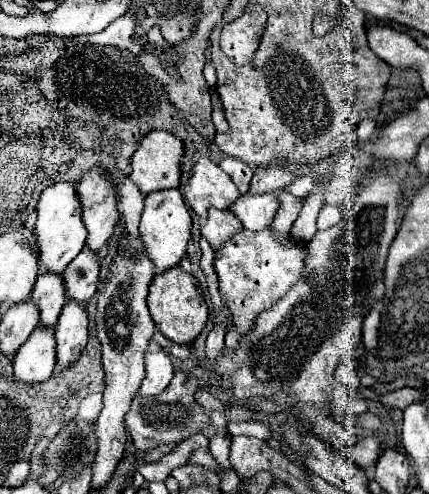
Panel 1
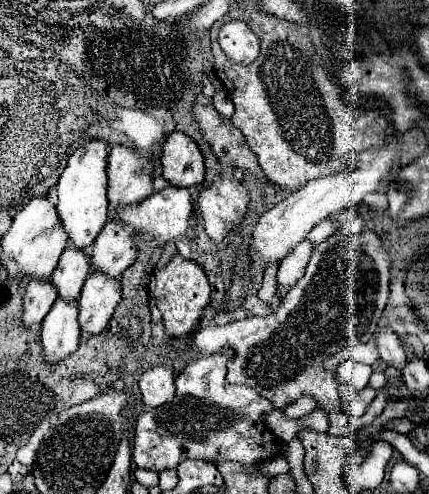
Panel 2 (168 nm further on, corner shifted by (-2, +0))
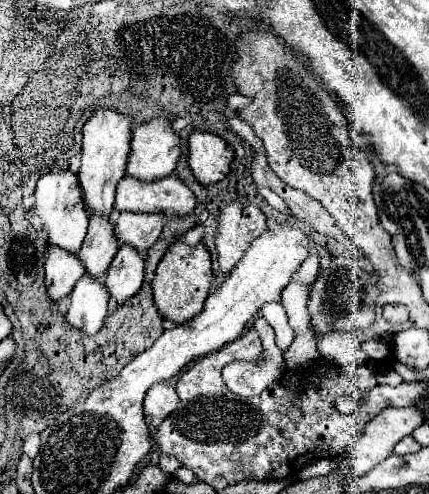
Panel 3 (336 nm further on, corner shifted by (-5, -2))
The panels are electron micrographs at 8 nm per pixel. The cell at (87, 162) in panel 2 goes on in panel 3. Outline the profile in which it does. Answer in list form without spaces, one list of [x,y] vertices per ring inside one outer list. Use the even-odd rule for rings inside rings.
[[[96,109],[92,117],[84,123],[84,141],[82,141],[82,165],[78,169],[78,179],[82,181],[82,191],[90,215],[110,215],[114,205],[114,191],[118,181],[126,175],[126,163],[130,155],[132,141],[132,123],[130,115],[118,113],[114,109]]]

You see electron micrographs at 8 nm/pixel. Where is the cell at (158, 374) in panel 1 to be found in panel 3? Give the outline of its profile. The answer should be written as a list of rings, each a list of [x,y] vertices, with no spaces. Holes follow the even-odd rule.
[[[156,383],[144,397],[146,419],[166,419],[178,407],[178,393],[170,383]]]

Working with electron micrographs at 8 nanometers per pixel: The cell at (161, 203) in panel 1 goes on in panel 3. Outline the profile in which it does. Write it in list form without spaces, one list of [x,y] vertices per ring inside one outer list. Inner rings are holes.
[[[124,175],[116,187],[116,211],[132,213],[166,213],[174,211],[184,217],[196,207],[196,197],[192,189],[176,175],[168,175],[156,181],[140,181]]]

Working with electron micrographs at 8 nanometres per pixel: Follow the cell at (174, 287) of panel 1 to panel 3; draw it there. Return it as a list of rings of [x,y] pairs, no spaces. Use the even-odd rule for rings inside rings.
[[[176,239],[168,247],[166,255],[162,257],[162,261],[156,269],[156,275],[154,275],[154,281],[152,281],[154,303],[166,319],[174,321],[176,325],[186,323],[188,319],[192,319],[194,315],[198,315],[202,311],[212,279],[214,279],[214,275],[212,275],[212,269],[210,269],[208,247],[202,241],[198,241],[196,245],[186,245],[180,239]]]

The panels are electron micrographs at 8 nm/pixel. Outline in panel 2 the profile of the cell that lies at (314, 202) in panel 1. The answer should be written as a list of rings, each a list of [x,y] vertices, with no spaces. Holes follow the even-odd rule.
[[[305,239],[301,241],[295,249],[289,251],[289,255],[279,263],[279,273],[277,273],[277,281],[283,285],[283,293],[281,297],[287,293],[287,289],[291,285],[295,285],[295,281],[303,275],[303,267],[307,265],[307,257],[311,255],[311,241]]]

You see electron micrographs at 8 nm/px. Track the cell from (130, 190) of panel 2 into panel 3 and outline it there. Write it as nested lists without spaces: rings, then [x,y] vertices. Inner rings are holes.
[[[154,117],[142,125],[134,125],[134,147],[130,153],[130,163],[126,175],[138,177],[142,181],[156,181],[170,175],[182,155],[180,135],[174,133],[170,117]]]

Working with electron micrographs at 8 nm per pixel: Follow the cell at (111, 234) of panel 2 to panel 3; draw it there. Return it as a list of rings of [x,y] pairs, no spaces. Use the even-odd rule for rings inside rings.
[[[118,213],[116,215],[116,237],[120,243],[130,243],[140,251],[148,251],[162,233],[162,213]]]

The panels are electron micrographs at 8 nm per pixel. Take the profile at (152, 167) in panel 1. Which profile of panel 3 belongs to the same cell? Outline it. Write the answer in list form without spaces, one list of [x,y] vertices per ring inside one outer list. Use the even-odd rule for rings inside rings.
[[[196,131],[190,137],[190,169],[202,185],[218,183],[230,173],[234,161],[234,149],[218,135],[208,131]]]

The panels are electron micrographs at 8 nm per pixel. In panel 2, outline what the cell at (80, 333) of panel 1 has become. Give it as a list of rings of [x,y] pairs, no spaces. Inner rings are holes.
[[[97,271],[85,279],[85,285],[77,299],[77,321],[83,339],[93,337],[105,329],[119,299],[121,289],[117,279],[103,277],[103,273]]]

